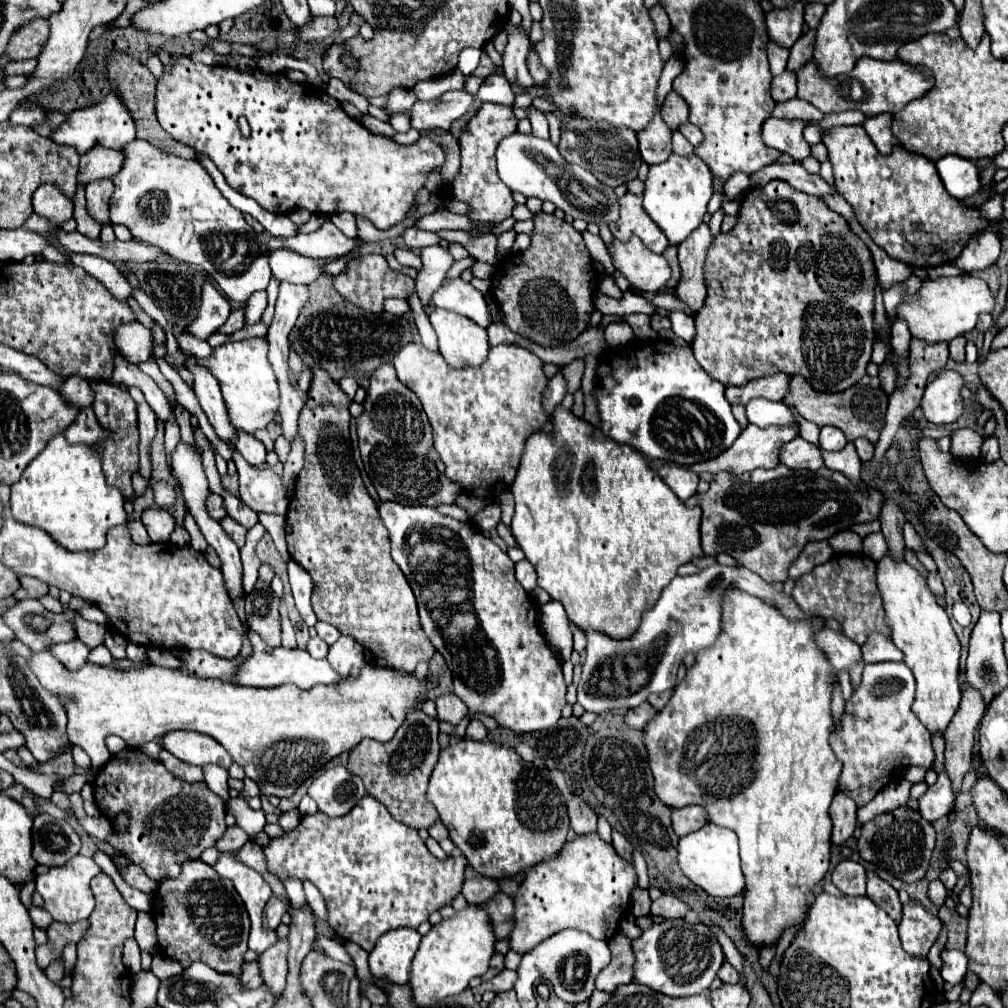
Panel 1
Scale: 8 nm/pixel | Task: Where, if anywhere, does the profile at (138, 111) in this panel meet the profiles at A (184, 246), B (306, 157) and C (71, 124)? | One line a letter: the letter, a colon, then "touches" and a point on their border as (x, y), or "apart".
A: touches (165, 151)
B: touches (165, 129)
C: touches (127, 110)

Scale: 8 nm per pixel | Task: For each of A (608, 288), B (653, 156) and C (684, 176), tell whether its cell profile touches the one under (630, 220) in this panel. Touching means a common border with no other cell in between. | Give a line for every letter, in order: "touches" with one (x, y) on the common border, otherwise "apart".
A: apart
B: apart
C: touches (654, 221)

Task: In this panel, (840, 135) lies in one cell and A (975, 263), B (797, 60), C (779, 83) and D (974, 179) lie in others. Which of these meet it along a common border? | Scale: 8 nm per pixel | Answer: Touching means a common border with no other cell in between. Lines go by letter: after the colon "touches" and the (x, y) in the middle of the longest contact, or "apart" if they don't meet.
A: touches (970, 240)
B: apart
C: apart
D: touches (943, 184)

